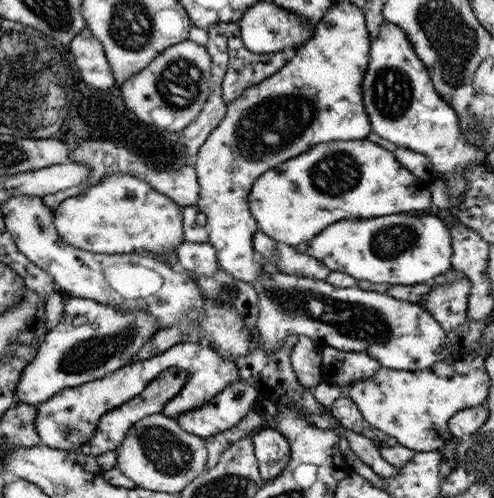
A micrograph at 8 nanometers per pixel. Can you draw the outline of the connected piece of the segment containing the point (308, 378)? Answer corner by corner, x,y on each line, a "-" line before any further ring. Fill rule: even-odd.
299,336
289,357
297,382
304,389
313,390
321,380
321,348
317,348
307,336

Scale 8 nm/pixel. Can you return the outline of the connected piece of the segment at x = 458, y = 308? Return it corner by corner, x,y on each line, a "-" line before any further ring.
458,275
454,284
431,289
420,296
418,305
423,307
445,332
457,330
466,318
467,295
471,283
464,275

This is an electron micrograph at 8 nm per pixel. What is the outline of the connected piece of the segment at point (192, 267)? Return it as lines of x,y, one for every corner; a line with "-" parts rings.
184,240
175,253
178,270
183,268
203,276
216,274
216,250
208,242
194,243

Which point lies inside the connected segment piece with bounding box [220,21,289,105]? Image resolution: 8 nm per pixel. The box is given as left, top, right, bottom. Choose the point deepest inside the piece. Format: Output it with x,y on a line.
244,69

